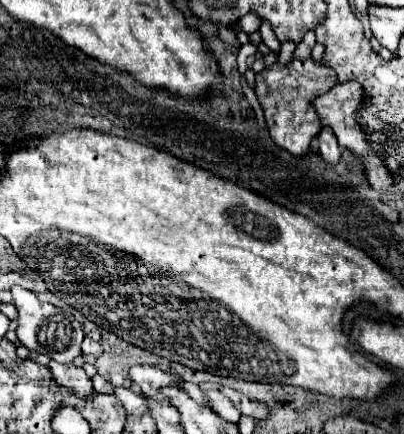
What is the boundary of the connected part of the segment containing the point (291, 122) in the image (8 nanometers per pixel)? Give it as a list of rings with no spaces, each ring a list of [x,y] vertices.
[[[307,57],[303,61],[291,59],[285,67],[275,65],[275,69],[271,71],[257,73],[255,93],[263,105],[269,135],[279,147],[297,157],[309,151],[311,139],[321,131],[321,121],[317,121],[317,113],[313,113],[313,97],[317,97],[317,93],[327,93],[333,85],[337,85],[337,73],[333,73],[329,65],[315,61],[313,57]]]

